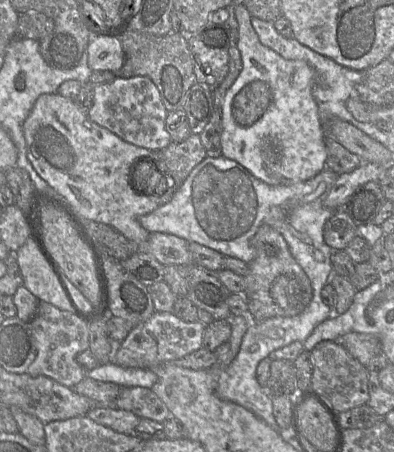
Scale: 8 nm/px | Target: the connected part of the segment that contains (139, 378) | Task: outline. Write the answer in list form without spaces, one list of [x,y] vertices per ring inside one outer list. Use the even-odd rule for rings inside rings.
[[[112,361],[86,371],[86,376],[98,381],[115,383],[120,387],[145,387],[149,389],[158,380],[158,376],[152,369],[122,367]]]

